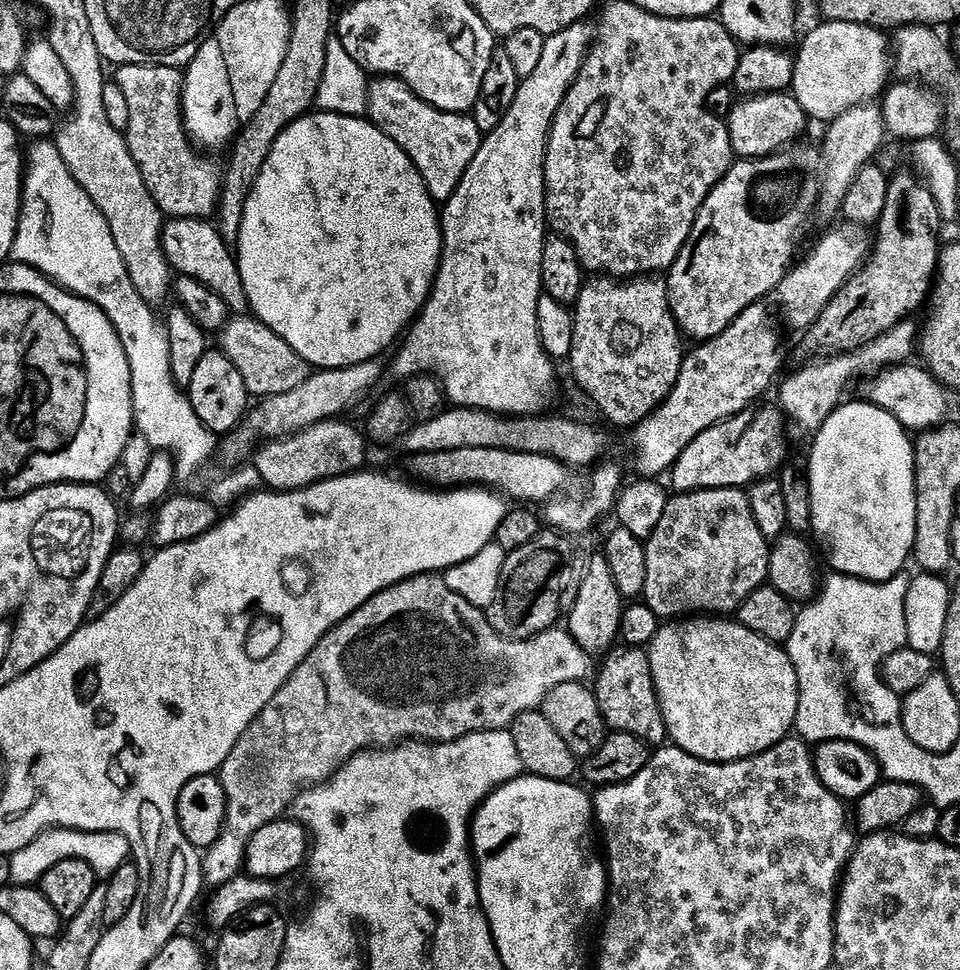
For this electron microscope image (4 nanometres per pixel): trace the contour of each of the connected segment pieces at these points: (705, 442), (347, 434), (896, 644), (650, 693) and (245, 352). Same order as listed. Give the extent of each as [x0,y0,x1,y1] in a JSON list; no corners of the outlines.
[[670,407,788,493],[254,420,369,492],[786,574,910,744],[594,646,658,738],[218,314,310,397]]

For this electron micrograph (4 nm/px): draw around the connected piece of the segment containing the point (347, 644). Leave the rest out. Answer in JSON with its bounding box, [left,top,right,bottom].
[203,574,594,886]

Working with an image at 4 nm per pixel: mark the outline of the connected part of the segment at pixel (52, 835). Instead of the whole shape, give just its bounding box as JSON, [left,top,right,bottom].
[10,828,129,886]

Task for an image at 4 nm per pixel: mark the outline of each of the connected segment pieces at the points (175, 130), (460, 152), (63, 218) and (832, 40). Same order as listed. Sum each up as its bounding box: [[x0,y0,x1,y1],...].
[[115,64,222,221],[367,78,482,202],[11,142,168,359],[790,22,890,121]]

